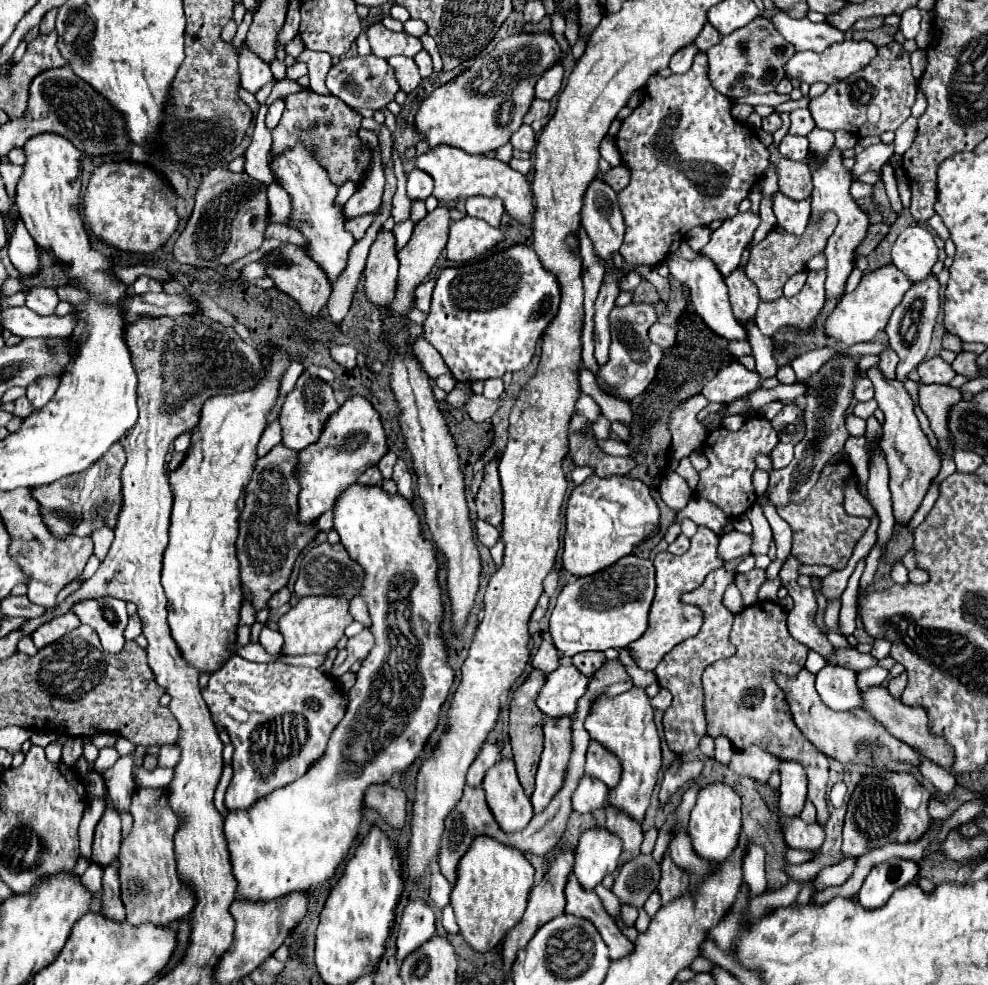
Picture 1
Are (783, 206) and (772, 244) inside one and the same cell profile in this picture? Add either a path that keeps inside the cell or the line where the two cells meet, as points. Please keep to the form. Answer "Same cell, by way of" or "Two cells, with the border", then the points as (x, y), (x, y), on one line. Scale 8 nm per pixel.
Two cells, with the border (778, 225), (781, 226), (785, 231), (791, 232), (791, 235), (801, 236), (806, 231), (809, 219), (811, 217)

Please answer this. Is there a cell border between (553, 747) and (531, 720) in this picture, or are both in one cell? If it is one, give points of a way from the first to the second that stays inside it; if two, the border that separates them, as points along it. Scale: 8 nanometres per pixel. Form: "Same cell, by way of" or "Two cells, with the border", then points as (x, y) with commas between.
Two cells, with the border (531, 797), (535, 790), (535, 777), (537, 774), (539, 761), (541, 760), (541, 755), (543, 752), (544, 735), (542, 726), (543, 717), (545, 717)

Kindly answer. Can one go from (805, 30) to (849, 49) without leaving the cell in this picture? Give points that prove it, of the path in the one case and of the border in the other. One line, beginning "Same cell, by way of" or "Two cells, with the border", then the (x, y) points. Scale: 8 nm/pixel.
Two cells, with the border (795, 51), (810, 51), (820, 53), (824, 52), (826, 48), (829, 48), (834, 44), (844, 42), (845, 40)

